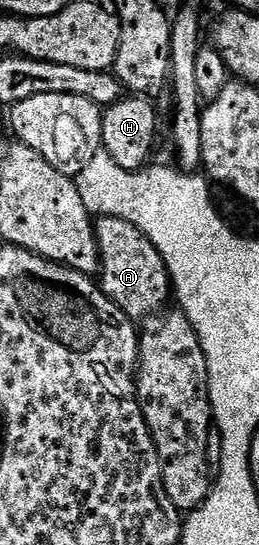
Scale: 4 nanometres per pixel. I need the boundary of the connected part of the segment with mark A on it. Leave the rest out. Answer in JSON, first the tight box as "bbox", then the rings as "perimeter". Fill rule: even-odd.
{"bbox":[94,215,170,321],"perimeter":[[[113,215],[97,218],[94,228],[96,250],[100,256],[98,283],[104,294],[113,299],[133,321],[143,320],[149,313],[159,312],[159,307],[167,301],[168,295],[170,299],[170,276],[158,249],[154,249],[152,242],[133,223]]]}

